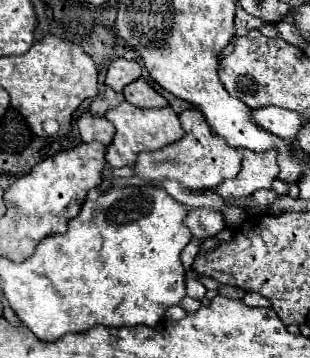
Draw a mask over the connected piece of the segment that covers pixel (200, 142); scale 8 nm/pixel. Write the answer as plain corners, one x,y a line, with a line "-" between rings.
188,109
180,113
184,137
174,141
172,145
160,149
160,151
144,151
138,157
138,163
134,165
134,175
142,177
146,181
164,181
164,179
176,179
184,189
190,191
208,191
220,185
220,181
236,177
240,173
242,165
242,153
234,147
230,147
222,137
218,137
210,125
206,123
204,115
196,109

